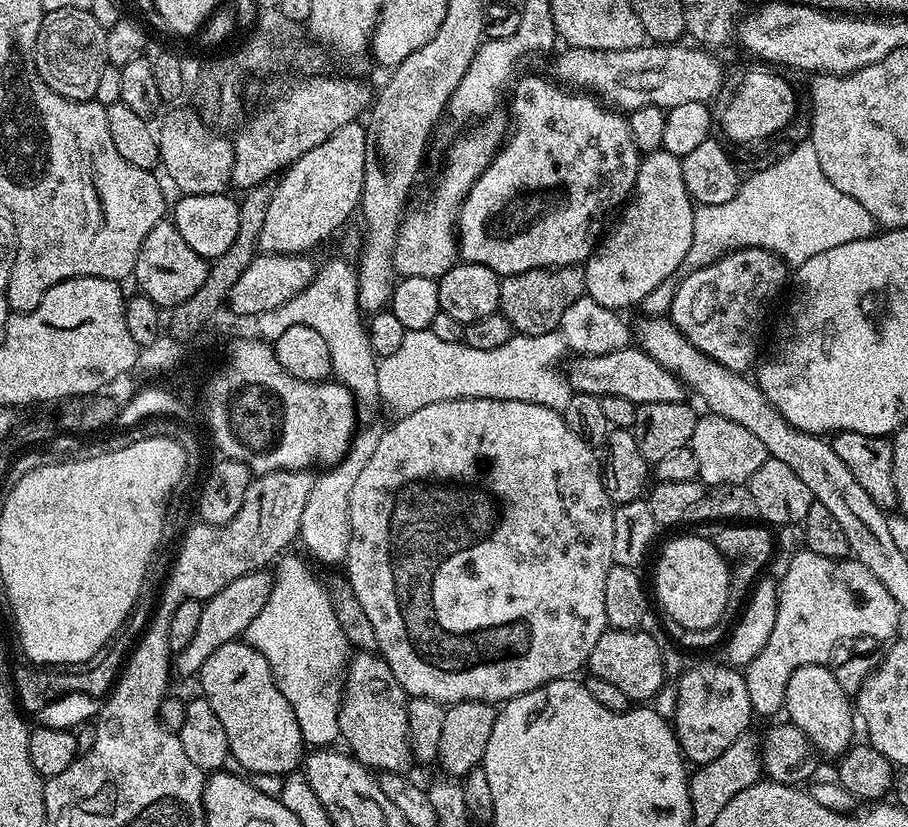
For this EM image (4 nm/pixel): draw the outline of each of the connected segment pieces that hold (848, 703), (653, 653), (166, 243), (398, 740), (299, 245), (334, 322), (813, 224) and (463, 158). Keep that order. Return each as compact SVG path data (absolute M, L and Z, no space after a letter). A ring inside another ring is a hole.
M811 664L794 670L786 686L784 708L786 713L788 712L787 719L804 731L813 749L816 749L821 757L839 758L853 743L854 704L849 693L844 692L842 686L838 686L838 678L834 678L831 667Z
M608 628L594 642L594 650L590 650L586 668L593 676L599 680L610 682L613 686L618 686L622 694L626 694L629 702L648 702L656 696L661 687L666 683L663 672L662 644L655 640L650 633L645 630L618 630Z
M171 219L161 220L150 234L146 234L146 242L142 242L142 250L138 250L138 262L134 273L134 281L143 295L149 296L161 309L171 310L177 304L186 302L202 282L208 277L209 261L203 260L178 234Z
M357 651L349 659L340 697L339 739L348 743L347 751L365 768L380 774L404 774L409 771L408 764L413 763L408 731L409 699L383 656Z
M357 122L354 124L347 124L342 126L342 130L330 138L326 138L326 142L321 142L318 146L314 146L314 150L306 150L306 154L302 154L302 158L298 158L284 169L282 175L279 177L280 185L277 183L272 190L272 197L270 198L270 206L266 206L266 222L262 222L262 234L258 234L256 243L261 253L269 256L298 256L301 254L311 253L311 248L316 248L324 239L327 238L331 232L336 232L360 207L360 195L362 194L362 178L364 177L364 163L366 162L366 128L363 123Z
M328 260L316 269L316 277L294 298L282 302L278 310L266 310L255 317L255 335L265 342L282 338L290 326L310 326L310 330L320 335L330 350L332 376L346 385L361 405L368 408L381 403L378 388L378 357L368 341L365 317L358 306L358 278L355 267L344 260Z
M810 142L797 146L769 168L760 168L740 185L738 194L722 206L701 204L694 214L694 238L684 259L689 269L701 268L736 248L765 248L795 266L845 242L864 240L877 231L876 220L850 194L842 194L822 174Z
M496 110L483 117L477 128L469 130L452 144L448 152L448 161L432 188L432 197L425 202L424 208L417 212L409 211L400 221L396 234L396 245L392 255L392 264L401 277L430 278L439 281L458 260L458 221L460 207L468 197L470 186L486 170L486 166L496 157L509 131L510 120L502 111Z

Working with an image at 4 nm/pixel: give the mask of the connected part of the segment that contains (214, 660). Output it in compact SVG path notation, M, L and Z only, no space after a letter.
M239 639L218 646L218 650L214 650L214 654L210 654L206 662L202 662L199 680L200 688L204 691L201 692L202 699L210 702L214 714L218 714L218 719L226 729L229 753L238 758L245 773L285 777L301 767L306 756L306 743L302 730L299 729L298 718L295 717L290 702L272 677L272 667L268 665L266 658L262 658L262 654L258 654L258 650L254 650Z

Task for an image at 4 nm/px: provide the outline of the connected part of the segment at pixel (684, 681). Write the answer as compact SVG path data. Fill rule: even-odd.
M696 664L688 666L684 673L675 681L677 690L677 708L674 715L674 731L676 741L680 743L680 751L684 753L685 761L699 766L718 758L730 742L737 740L743 732L749 731L751 720L754 720L754 713L750 706L750 693L746 690L743 671L721 664Z

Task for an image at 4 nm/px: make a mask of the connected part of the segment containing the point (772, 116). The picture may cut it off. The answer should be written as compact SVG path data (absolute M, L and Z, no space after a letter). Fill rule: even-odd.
M744 72L737 78L736 85L726 92L723 93L724 109L718 112L718 128L740 144L764 140L782 131L796 112L795 90L772 72Z

